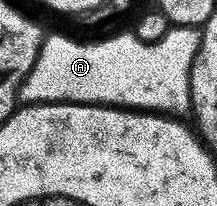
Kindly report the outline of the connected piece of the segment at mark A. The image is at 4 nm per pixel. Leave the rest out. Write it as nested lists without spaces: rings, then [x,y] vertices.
[[[178,25],[169,28],[166,35],[162,35],[162,39],[158,39],[154,43],[146,43],[142,39],[136,37],[135,32],[120,33],[117,37],[108,37],[105,41],[75,41],[72,37],[51,37],[45,36],[44,44],[40,46],[40,54],[34,63],[34,67],[30,67],[26,79],[20,85],[19,100],[25,105],[107,105],[109,107],[119,107],[122,109],[138,109],[150,113],[162,113],[165,115],[184,115],[192,108],[192,100],[190,99],[190,67],[194,63],[196,53],[200,49],[200,29],[191,25]]]

